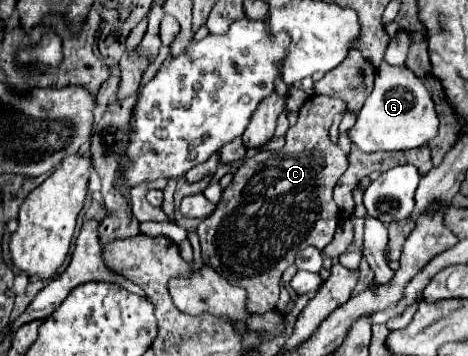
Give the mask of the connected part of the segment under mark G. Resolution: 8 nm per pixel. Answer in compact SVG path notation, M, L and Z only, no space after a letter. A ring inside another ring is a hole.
M382 62L378 66L376 84L366 98L354 128L348 132L352 144L364 152L376 150L410 150L428 144L438 134L438 116L430 92L422 80L406 66L392 66Z

